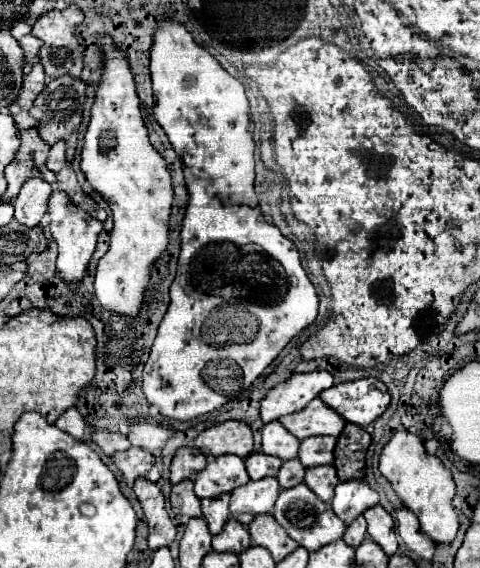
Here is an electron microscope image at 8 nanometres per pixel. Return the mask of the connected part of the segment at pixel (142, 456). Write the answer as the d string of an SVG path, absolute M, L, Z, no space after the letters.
M131 447L127 451L115 453L113 463L119 467L119 471L123 473L123 479L129 487L135 483L137 477L145 477L151 483L157 483L161 477L155 457L139 447Z

